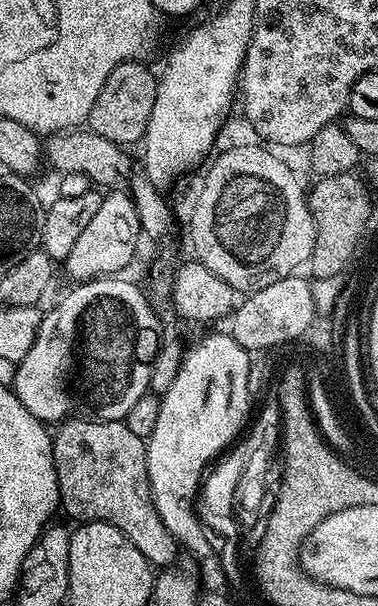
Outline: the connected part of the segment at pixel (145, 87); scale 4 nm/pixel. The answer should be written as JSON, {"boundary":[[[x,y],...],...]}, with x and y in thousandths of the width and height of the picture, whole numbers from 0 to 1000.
{"boundary":[[[368,97],[325,99],[302,109],[302,116],[291,116],[291,129],[280,129],[280,137],[270,140],[249,175],[238,175],[230,210],[294,236],[320,241],[368,239],[386,221],[386,208],[407,182],[407,165],[418,162],[415,130],[415,120],[402,120]]]}

